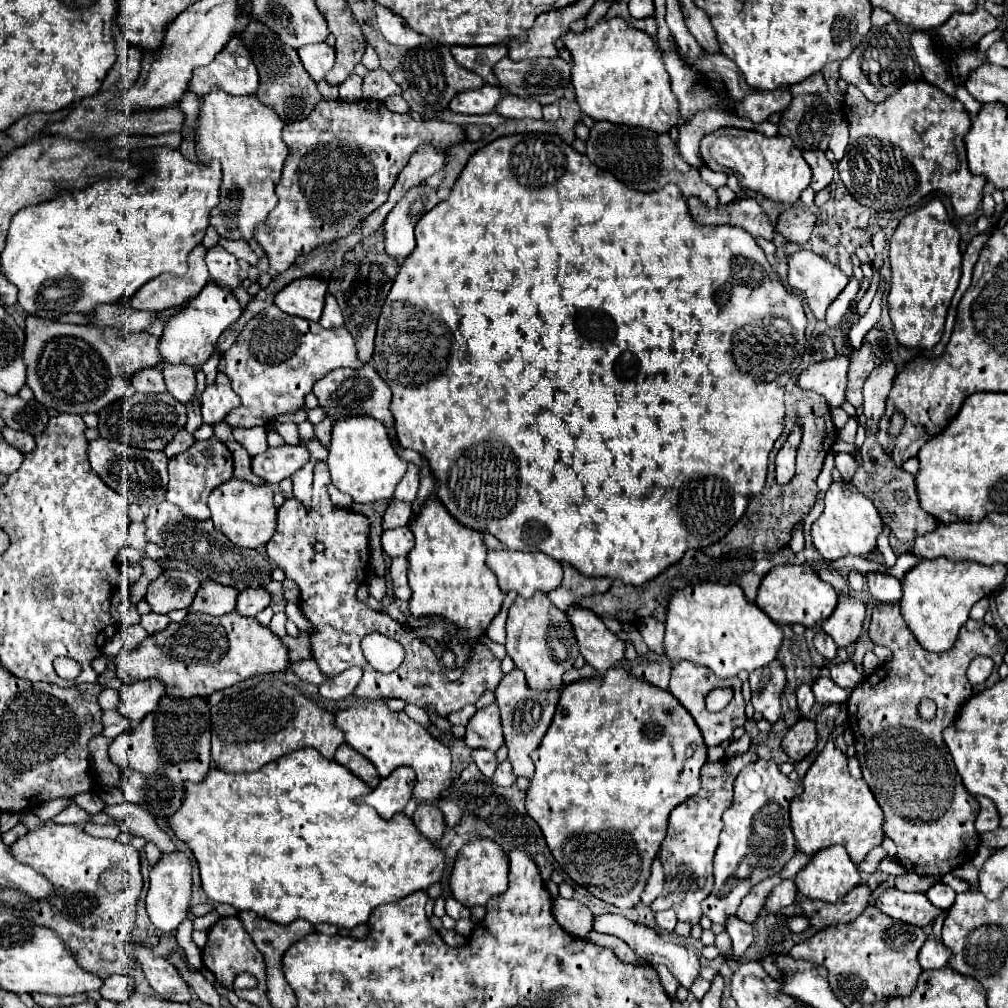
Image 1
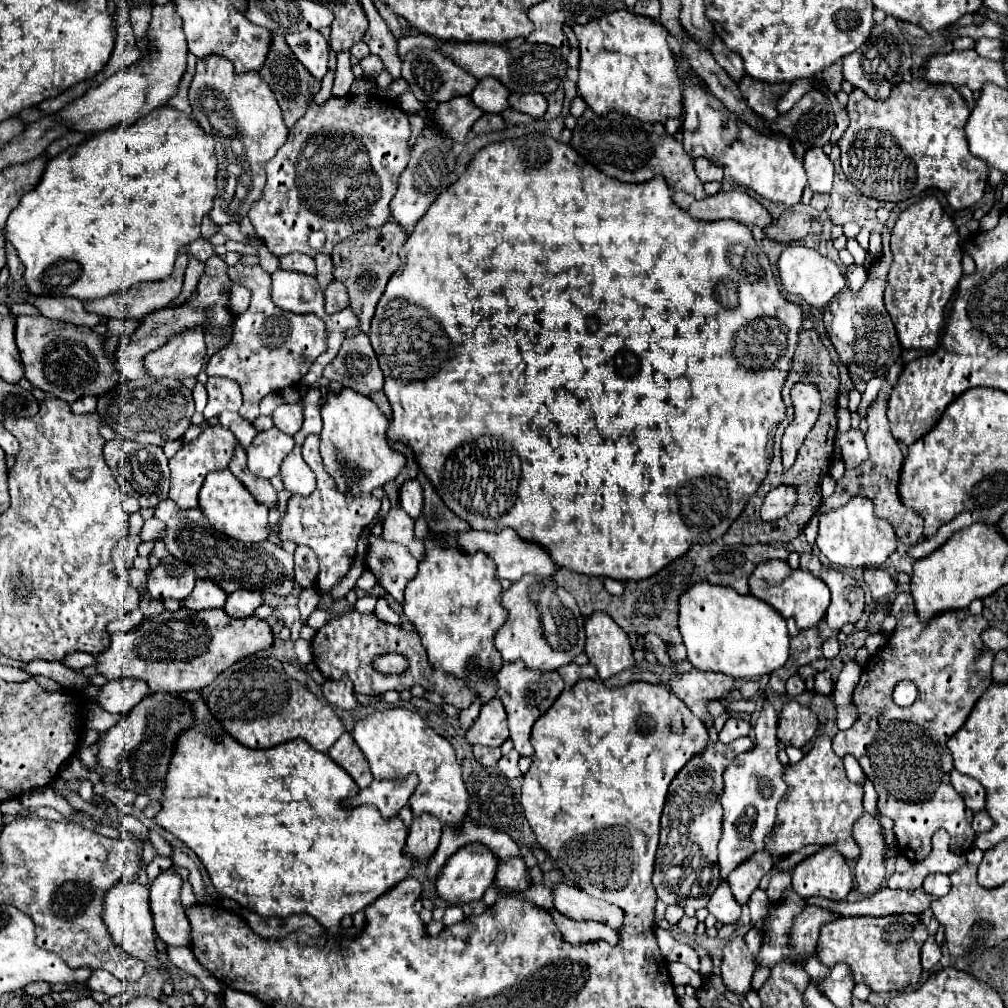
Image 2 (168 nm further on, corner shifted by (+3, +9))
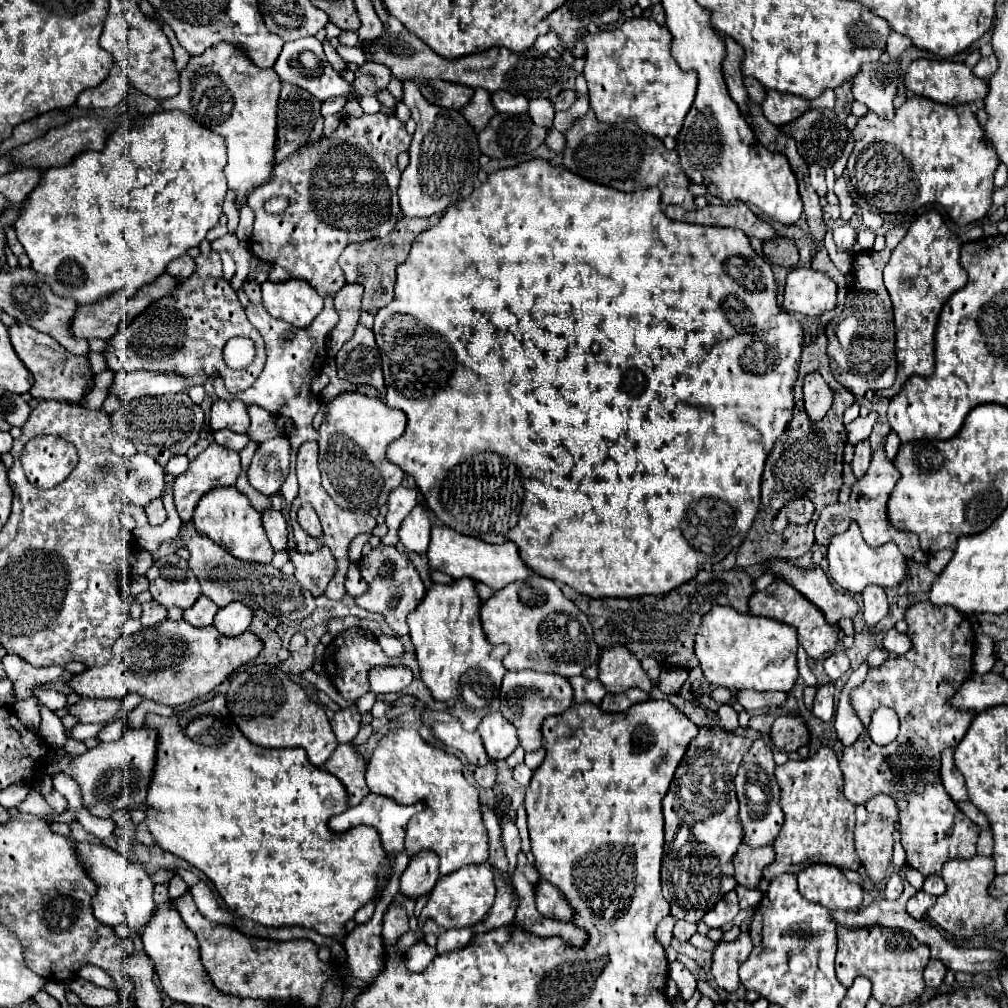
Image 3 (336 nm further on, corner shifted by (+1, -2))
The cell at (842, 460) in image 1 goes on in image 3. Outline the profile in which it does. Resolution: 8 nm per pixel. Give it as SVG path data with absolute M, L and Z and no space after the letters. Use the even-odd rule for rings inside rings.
M862 440L860 444L856 444L856 452L854 452L854 458L852 458L852 470L856 474L856 478L862 478L870 466L870 458L872 458L872 452L870 452L870 442L868 440Z

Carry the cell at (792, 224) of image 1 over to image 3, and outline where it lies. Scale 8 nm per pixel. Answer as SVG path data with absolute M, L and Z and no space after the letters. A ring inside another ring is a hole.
M776 236L774 240L764 242L764 256L770 264L778 264L784 268L794 268L798 264L798 248L790 238Z

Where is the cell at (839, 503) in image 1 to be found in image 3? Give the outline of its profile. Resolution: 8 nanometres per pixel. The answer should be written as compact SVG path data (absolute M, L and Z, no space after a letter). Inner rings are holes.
M852 524L848 532L838 534L830 540L828 546L828 562L830 562L830 576L836 584L852 594L862 594L866 586L880 586L880 588L894 588L908 578L908 564L906 558L898 552L898 546L892 542L880 548L870 548L862 534L856 532L858 526Z

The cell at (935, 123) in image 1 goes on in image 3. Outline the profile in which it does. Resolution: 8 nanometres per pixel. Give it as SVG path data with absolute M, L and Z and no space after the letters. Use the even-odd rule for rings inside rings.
M920 96L908 98L892 120L882 120L868 112L858 120L854 132L854 150L850 152L846 170L858 196L880 212L914 212L926 204L940 204L948 210L952 222L966 226L982 220L992 206L994 170L1000 164L994 146L986 140L972 108L968 104L946 106Z

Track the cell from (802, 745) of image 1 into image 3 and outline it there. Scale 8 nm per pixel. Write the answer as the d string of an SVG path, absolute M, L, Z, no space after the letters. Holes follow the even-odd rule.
M788 714L776 718L770 730L770 740L782 752L796 752L810 742L810 730L800 716Z

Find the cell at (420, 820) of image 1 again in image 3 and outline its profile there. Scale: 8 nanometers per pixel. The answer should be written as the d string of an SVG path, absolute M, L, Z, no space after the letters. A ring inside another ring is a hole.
M420 852L418 856L410 858L410 864L400 878L400 894L406 898L430 894L438 876L438 858L434 852Z

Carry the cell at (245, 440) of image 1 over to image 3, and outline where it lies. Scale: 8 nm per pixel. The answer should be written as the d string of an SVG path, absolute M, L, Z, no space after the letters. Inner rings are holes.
M216 430L214 432L214 442L220 444L220 446L226 446L230 450L236 450L240 452L246 444L248 444L248 436L246 434L236 434L232 430Z

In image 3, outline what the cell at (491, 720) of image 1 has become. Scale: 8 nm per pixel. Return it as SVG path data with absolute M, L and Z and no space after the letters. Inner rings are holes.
M500 712L488 714L480 722L478 732L480 732L480 736L484 740L484 748L492 760L508 758L514 752L514 748L518 746L518 736L516 736L514 726Z

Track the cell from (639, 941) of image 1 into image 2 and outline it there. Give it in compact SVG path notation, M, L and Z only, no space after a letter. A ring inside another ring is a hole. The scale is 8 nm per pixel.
M566 883L554 887L554 907L562 915L566 915L574 921L592 919L592 921L610 925L616 931L622 927L622 921L624 921L624 911L620 907L594 899L588 893L580 891L576 887L570 887Z

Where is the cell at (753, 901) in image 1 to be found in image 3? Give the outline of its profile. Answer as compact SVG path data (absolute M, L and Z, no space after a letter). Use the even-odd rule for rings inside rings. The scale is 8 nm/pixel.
M740 844L732 862L736 868L736 874L734 874L736 882L746 888L756 888L762 878L762 868L774 862L774 846L770 844L770 846L750 848L746 844Z

